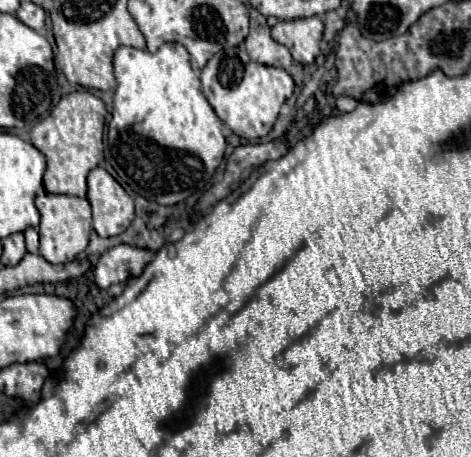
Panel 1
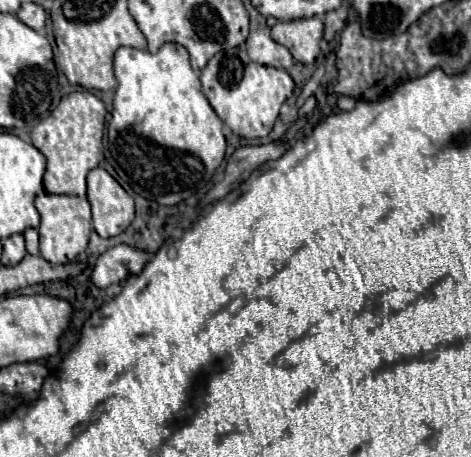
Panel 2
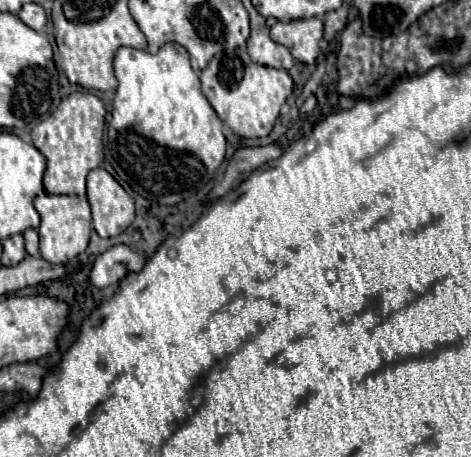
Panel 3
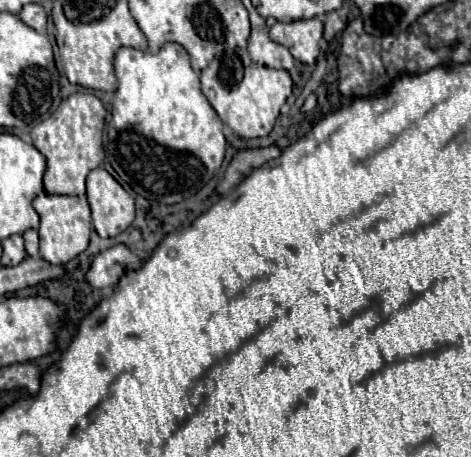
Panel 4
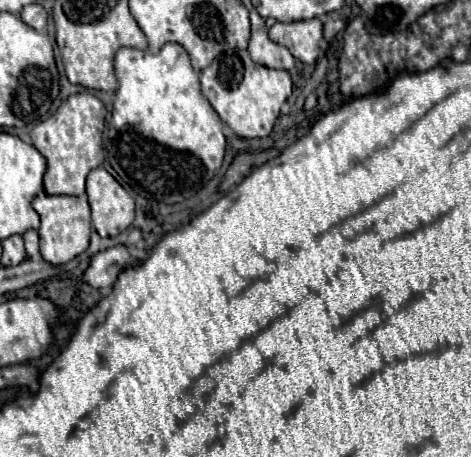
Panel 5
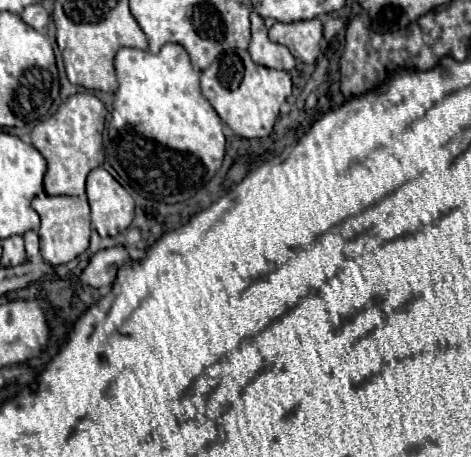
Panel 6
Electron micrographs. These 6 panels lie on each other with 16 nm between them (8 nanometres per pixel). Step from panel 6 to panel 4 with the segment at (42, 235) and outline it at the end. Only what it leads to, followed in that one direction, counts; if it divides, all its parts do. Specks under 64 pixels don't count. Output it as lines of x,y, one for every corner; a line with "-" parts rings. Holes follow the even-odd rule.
46,192
34,198
34,210
40,214
39,248
42,258
50,264
66,264
88,248
92,218
86,196
50,195

